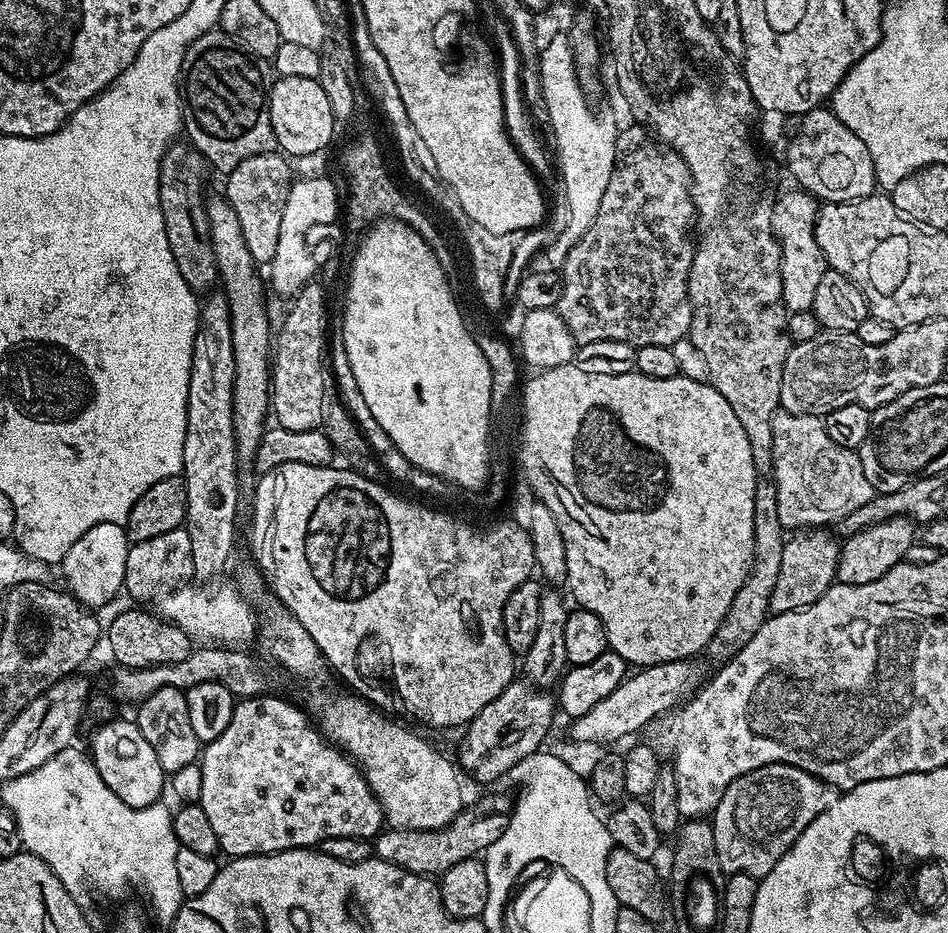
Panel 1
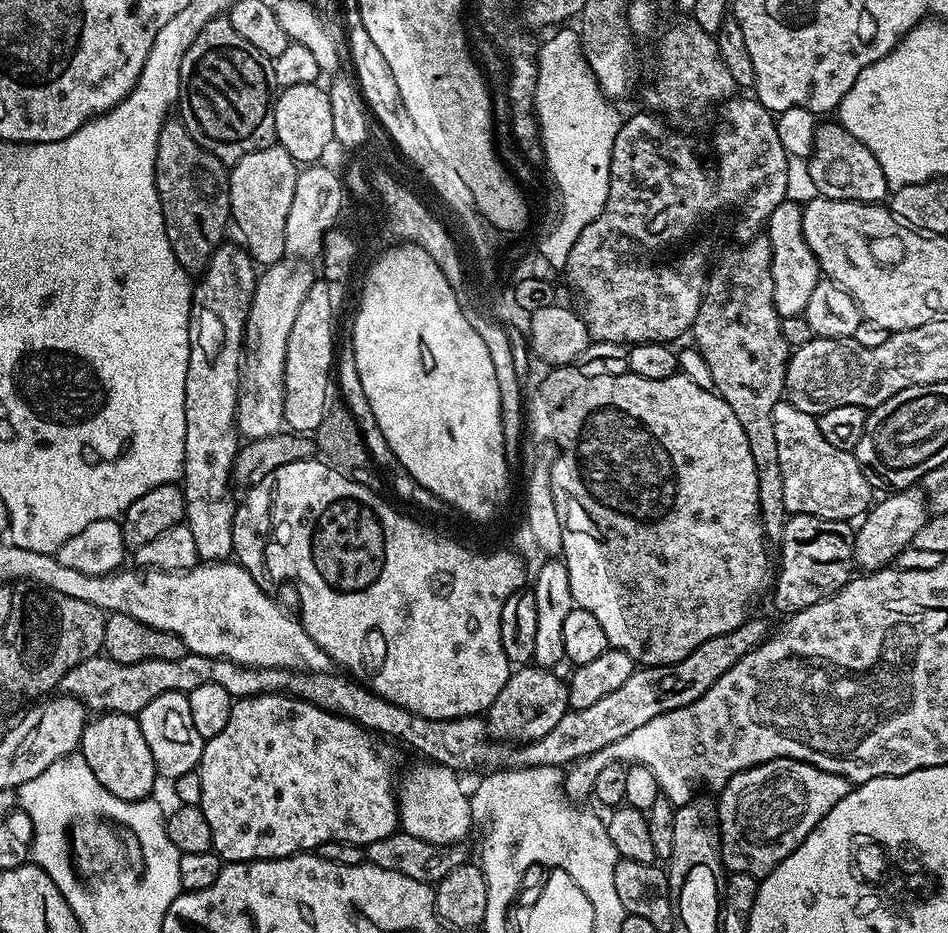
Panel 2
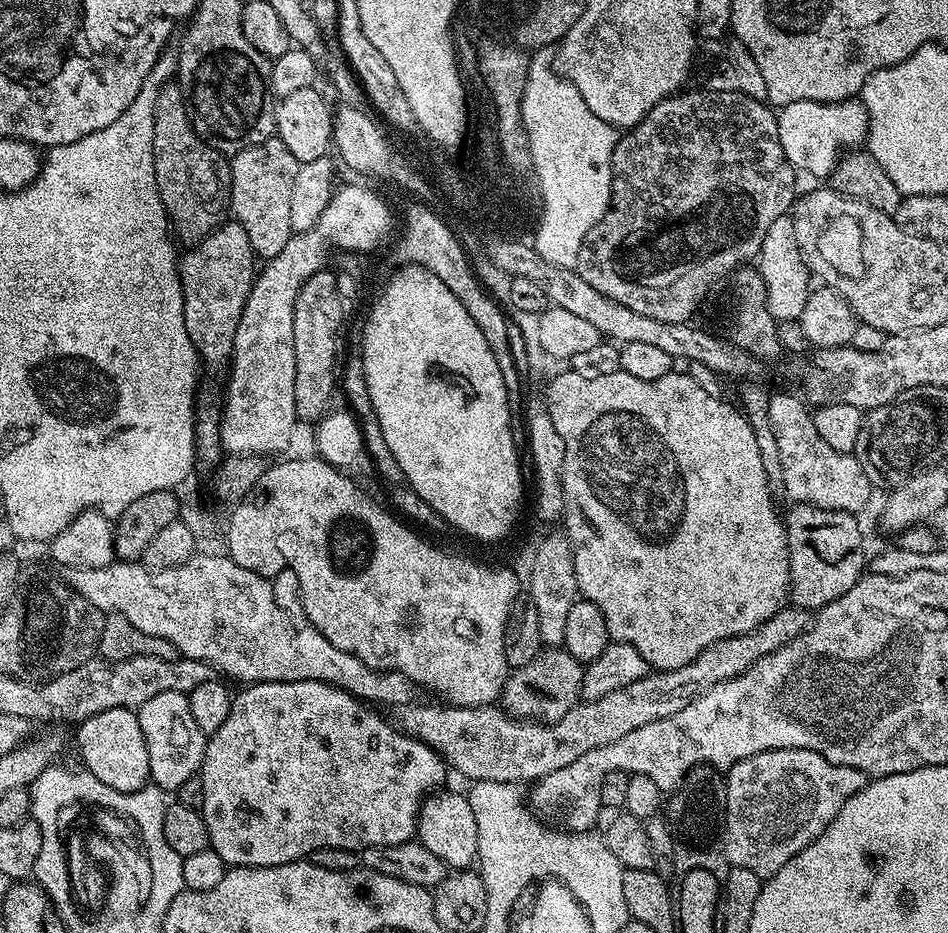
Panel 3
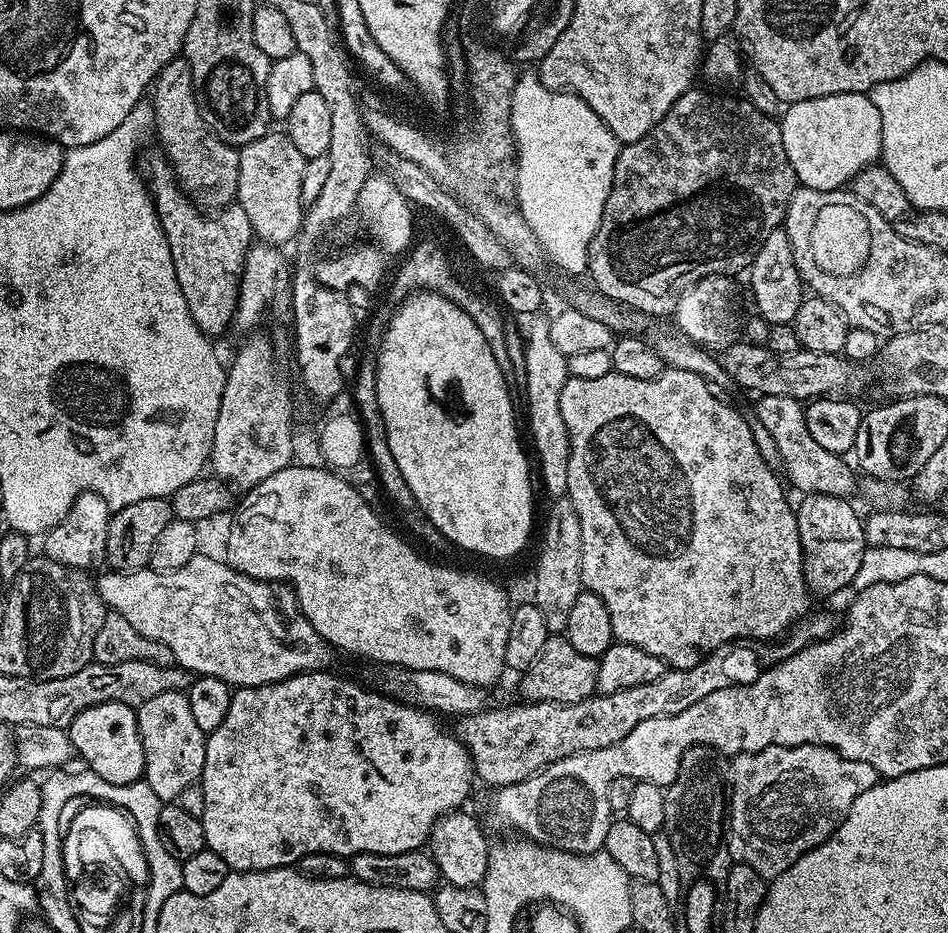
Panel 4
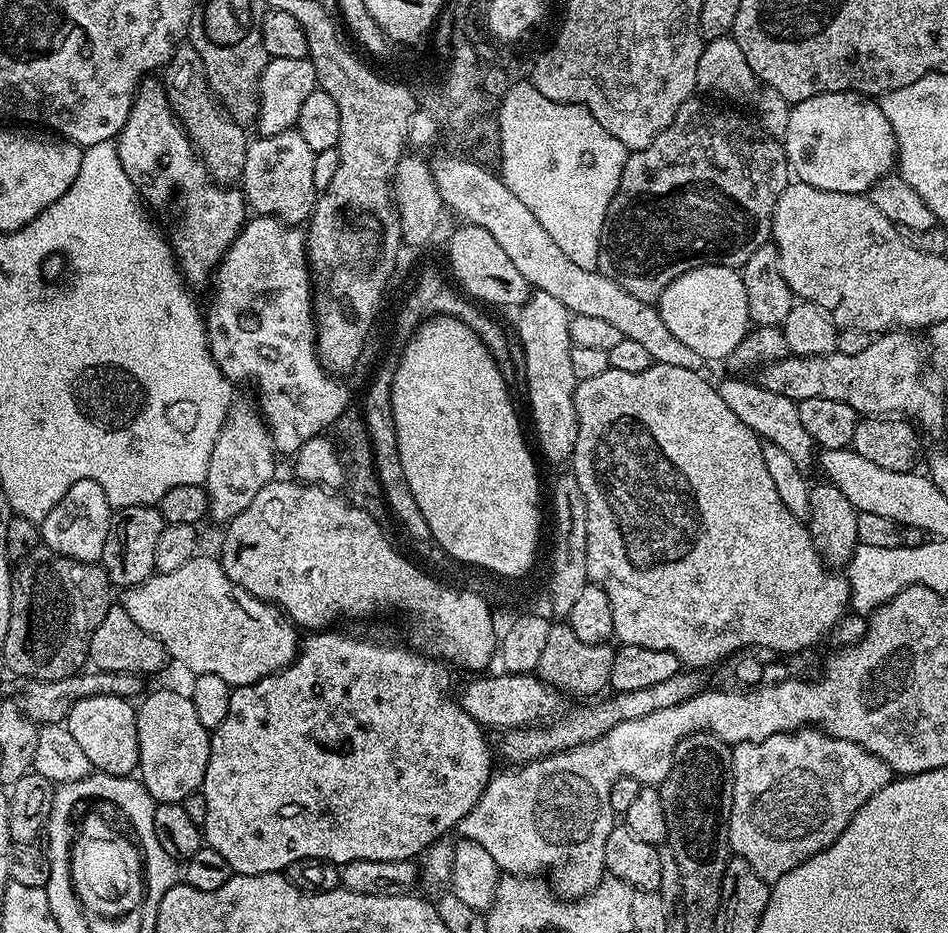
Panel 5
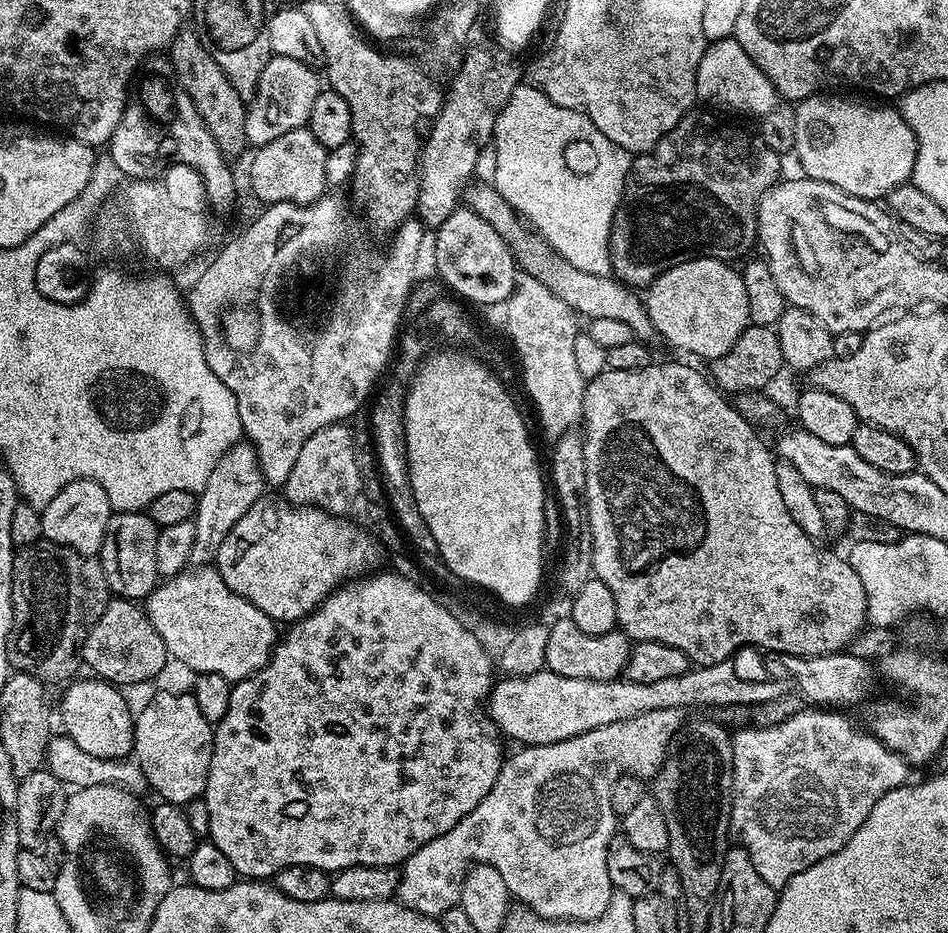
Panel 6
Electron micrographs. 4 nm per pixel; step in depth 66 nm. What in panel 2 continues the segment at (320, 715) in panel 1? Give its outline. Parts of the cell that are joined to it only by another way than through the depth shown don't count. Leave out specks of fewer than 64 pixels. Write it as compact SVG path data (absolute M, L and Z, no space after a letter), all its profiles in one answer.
M419 762L398 780L398 807L400 828L414 838L422 838L431 844L456 846L468 836L474 825L472 801L469 793L460 785L461 777L453 768L431 762Z

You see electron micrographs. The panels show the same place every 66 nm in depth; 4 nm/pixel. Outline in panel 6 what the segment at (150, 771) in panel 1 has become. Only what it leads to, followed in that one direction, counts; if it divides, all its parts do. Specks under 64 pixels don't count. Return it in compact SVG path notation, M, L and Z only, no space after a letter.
M76 678L67 685L64 697L60 700L60 720L64 723L63 735L94 754L94 758L123 760L132 752L133 709L128 709L128 700L117 685L99 678Z

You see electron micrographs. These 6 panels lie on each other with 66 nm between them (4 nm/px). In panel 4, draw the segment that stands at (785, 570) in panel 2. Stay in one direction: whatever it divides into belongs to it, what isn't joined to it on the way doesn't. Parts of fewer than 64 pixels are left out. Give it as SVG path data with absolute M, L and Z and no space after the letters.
M810 492L799 497L800 505L795 505L794 511L798 522L798 538L804 555L804 581L808 584L809 593L828 596L831 592L840 592L851 585L854 574L858 574L858 566L862 563L865 550L864 522L861 513L852 509L852 500L843 496L818 494Z

